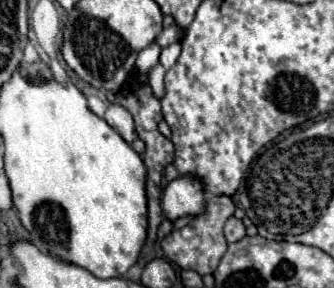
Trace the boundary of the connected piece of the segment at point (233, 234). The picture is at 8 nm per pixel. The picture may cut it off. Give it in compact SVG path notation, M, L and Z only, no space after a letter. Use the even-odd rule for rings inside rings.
M230 217L230 219L226 221L226 227L224 227L224 235L226 235L226 241L228 241L228 243L240 241L240 239L246 235L242 221L240 221L240 219L236 219L236 217Z

